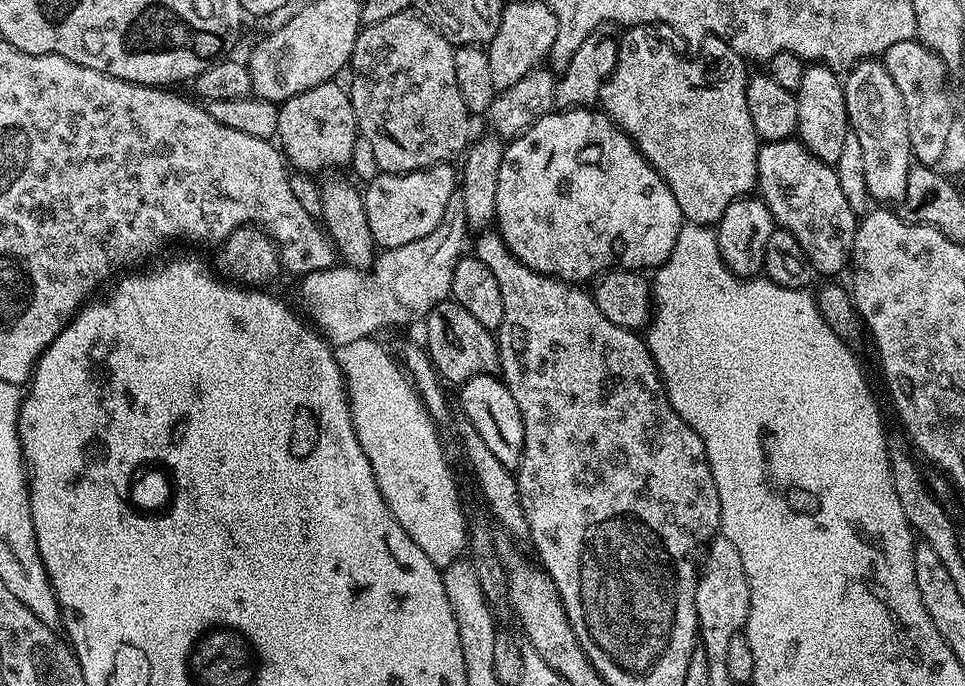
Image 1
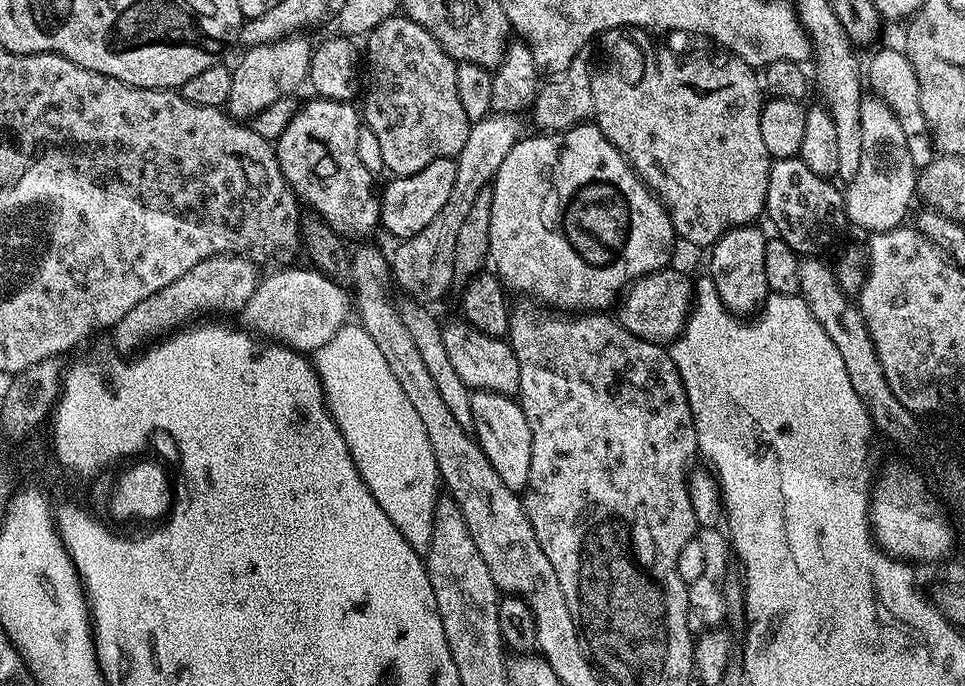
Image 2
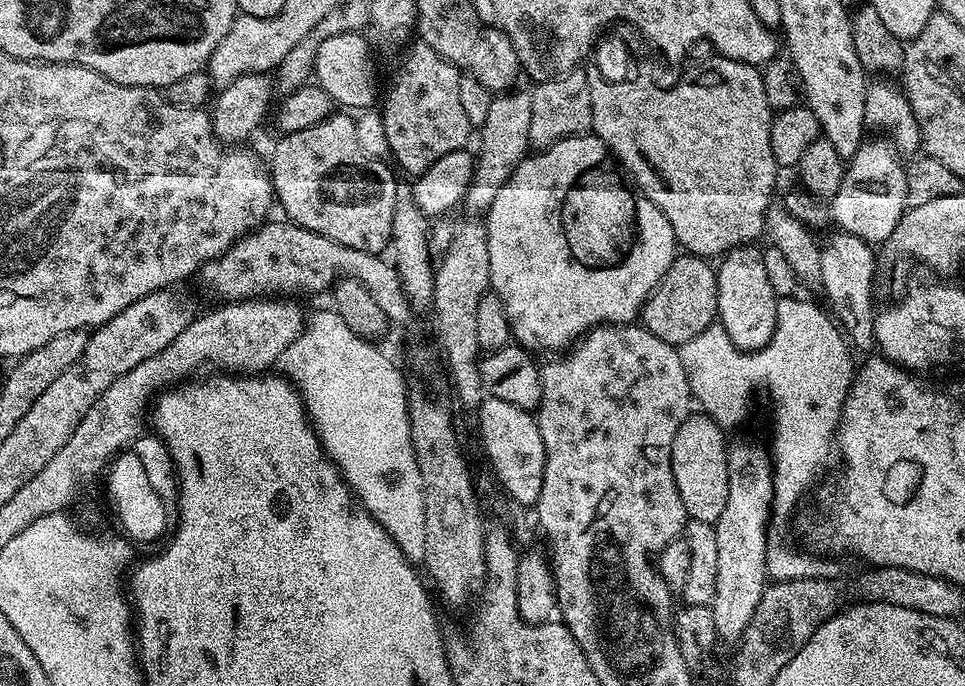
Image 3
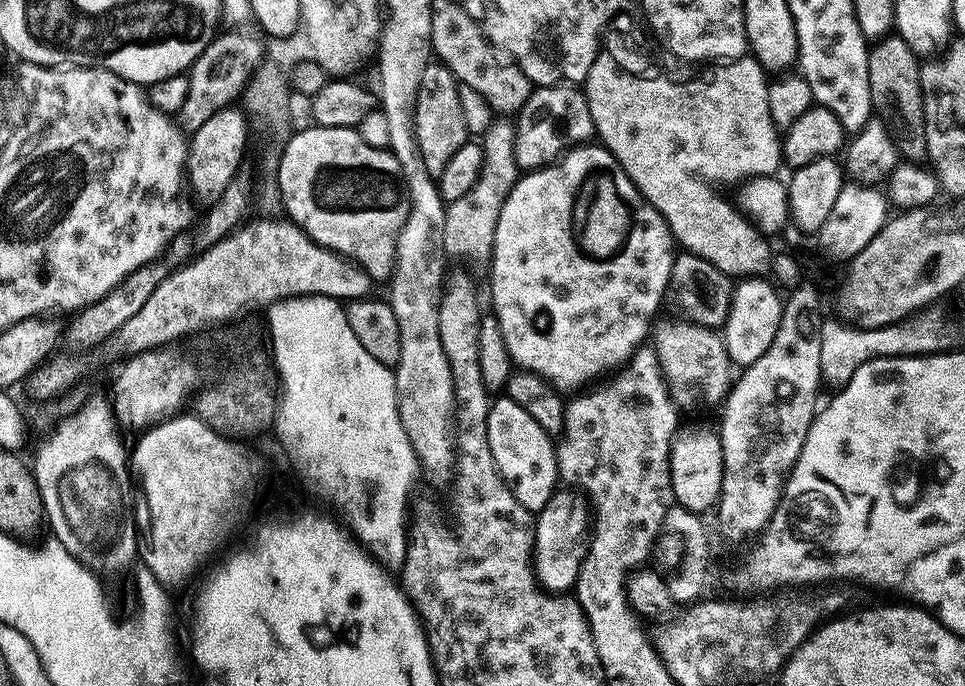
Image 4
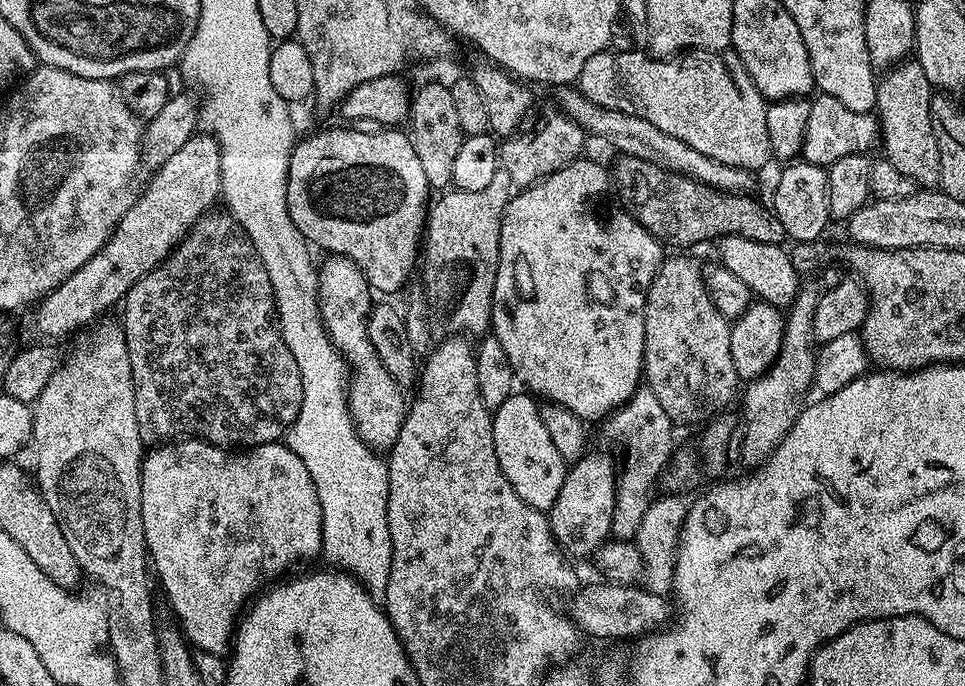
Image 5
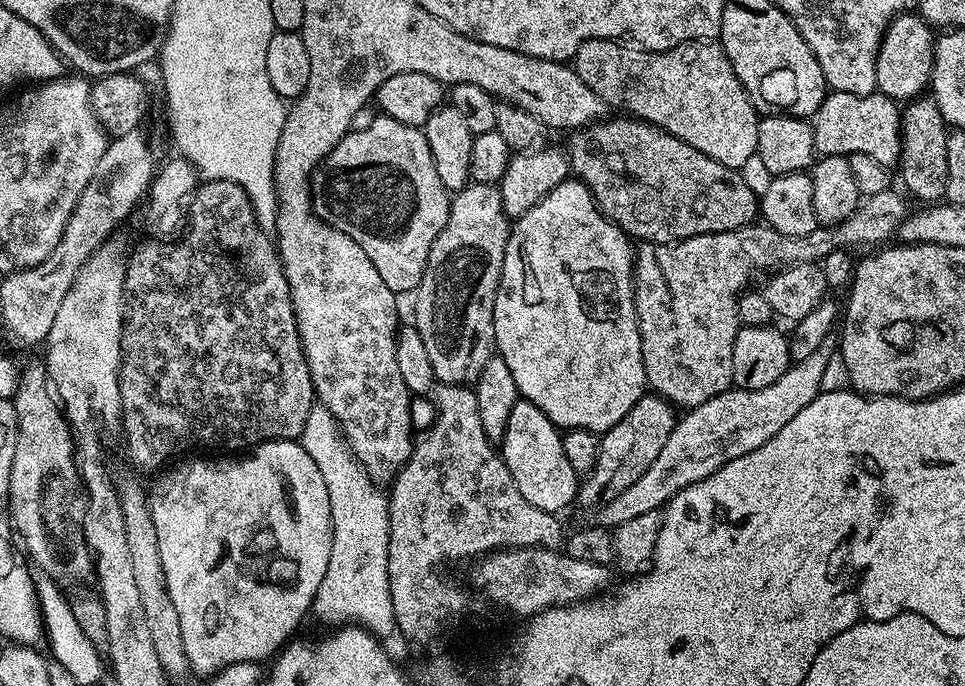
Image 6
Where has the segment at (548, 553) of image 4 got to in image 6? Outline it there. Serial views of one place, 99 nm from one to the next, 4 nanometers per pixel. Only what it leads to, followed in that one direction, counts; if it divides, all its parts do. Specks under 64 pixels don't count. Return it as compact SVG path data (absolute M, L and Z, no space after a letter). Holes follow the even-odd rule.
M646 394L632 407L630 414L622 418L611 430L600 436L598 458L591 472L587 473L578 484L578 504L589 510L622 494L628 486L638 482L638 478L654 465L654 458L662 451L671 431L674 430L678 412L667 400L655 394Z

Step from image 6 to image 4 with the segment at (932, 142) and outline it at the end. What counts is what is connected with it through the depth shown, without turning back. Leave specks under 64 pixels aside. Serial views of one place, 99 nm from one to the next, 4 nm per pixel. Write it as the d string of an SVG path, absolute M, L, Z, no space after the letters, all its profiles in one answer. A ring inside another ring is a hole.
M895 34L875 41L868 52L867 74L873 111L887 122L889 129L898 137L897 147L910 162L920 162L927 157L920 65L916 52L910 50L905 40Z

